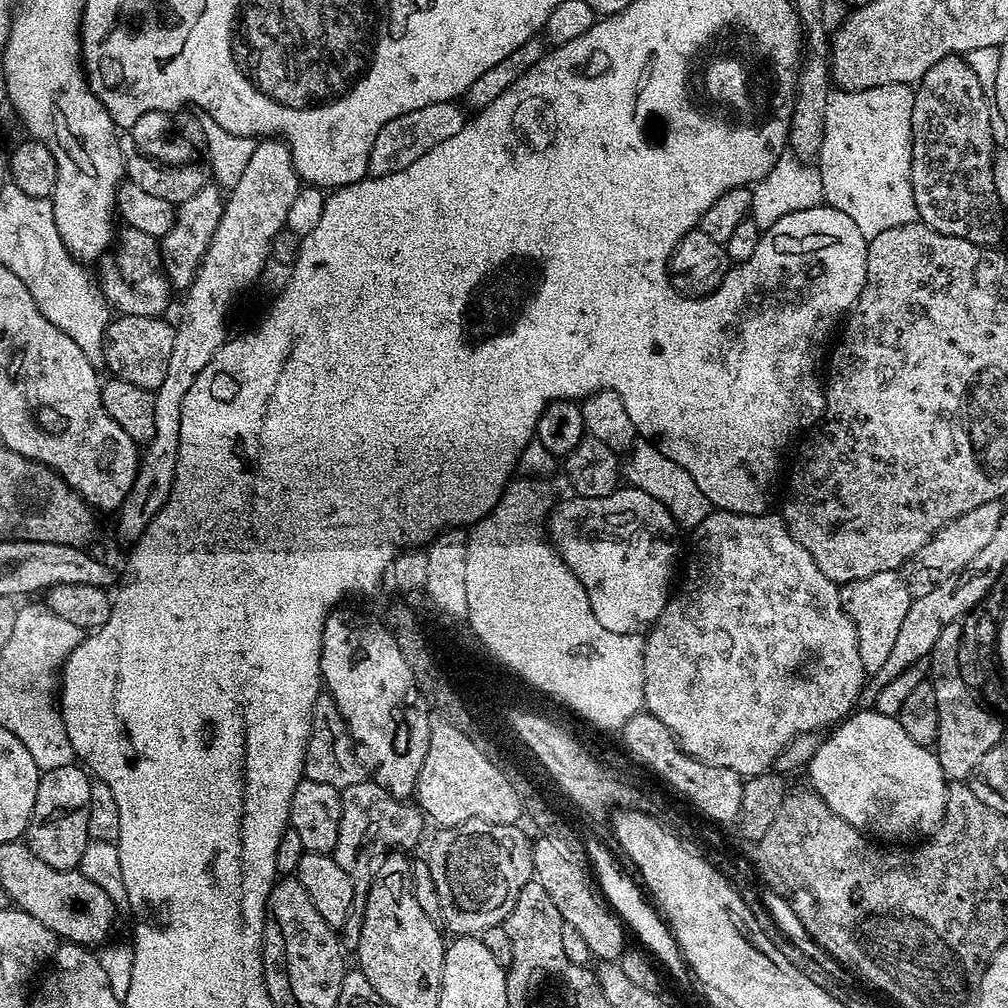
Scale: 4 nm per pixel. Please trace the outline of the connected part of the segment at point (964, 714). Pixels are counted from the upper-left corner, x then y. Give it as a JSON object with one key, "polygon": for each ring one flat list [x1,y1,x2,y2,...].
{"polygon":[[959,623,946,626,942,634,938,634,938,642,930,657,930,679,938,701,938,738,934,751,945,777,952,782,967,781,974,765,1001,743,1001,717,985,707,973,685,972,688,968,685,969,677,962,667,960,655,960,629]]}

